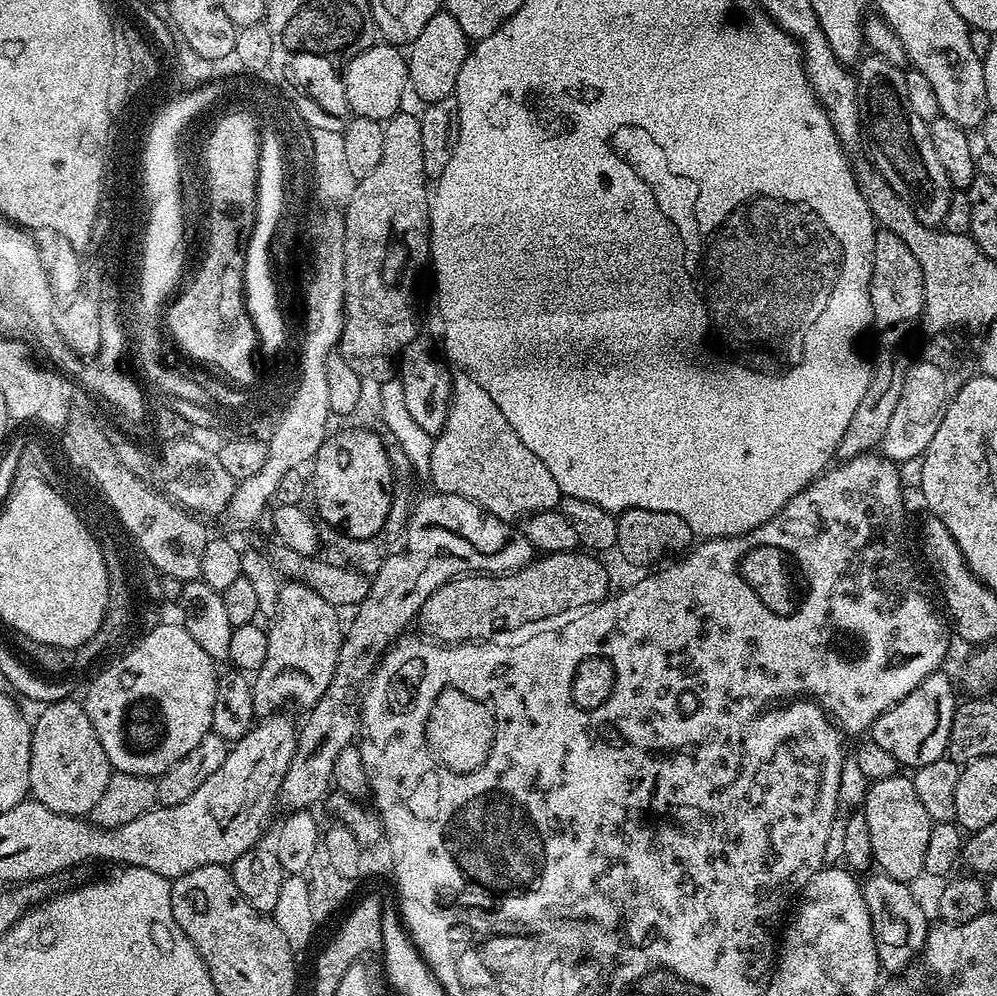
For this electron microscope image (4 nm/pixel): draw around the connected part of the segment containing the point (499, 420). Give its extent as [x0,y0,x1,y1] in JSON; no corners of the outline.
[426,371,562,521]

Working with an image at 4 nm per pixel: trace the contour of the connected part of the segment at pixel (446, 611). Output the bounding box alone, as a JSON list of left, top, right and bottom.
[419,550,610,644]

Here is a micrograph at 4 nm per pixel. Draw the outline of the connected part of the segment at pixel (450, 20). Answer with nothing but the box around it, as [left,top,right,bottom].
[406,10,470,105]

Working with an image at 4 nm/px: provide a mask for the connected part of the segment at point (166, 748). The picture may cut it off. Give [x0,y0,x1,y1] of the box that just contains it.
[82,623,217,777]

